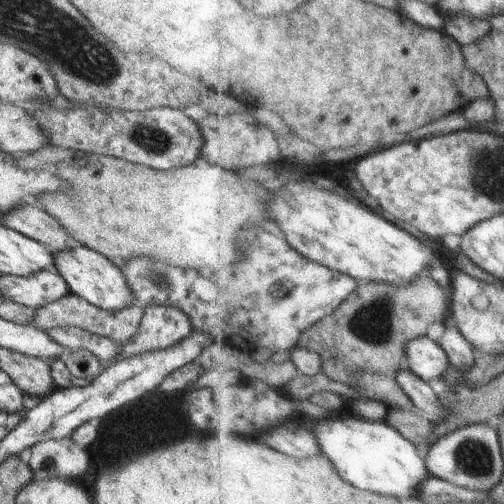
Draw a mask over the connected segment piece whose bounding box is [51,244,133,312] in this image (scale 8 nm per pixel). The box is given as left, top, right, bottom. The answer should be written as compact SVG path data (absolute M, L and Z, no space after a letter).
M73 245L69 250L61 250L53 256L53 267L59 273L59 276L67 284L67 288L74 295L83 297L89 304L93 304L95 308L107 310L107 312L115 312L115 310L123 310L129 308L133 294L127 286L127 280L123 278L123 274L119 272L119 267L115 267L101 253L89 249L84 245Z

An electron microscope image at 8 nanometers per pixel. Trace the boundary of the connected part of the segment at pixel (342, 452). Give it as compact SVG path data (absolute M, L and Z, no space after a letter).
M353 414L345 418L329 416L327 420L318 420L314 429L323 455L357 488L395 496L399 500L414 500L422 485L433 476L422 448L384 421L369 422Z

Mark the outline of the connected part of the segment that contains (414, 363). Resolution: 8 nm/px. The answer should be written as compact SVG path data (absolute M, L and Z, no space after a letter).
M419 336L405 346L405 354L411 364L411 371L427 383L443 384L450 361L445 349L427 336Z

